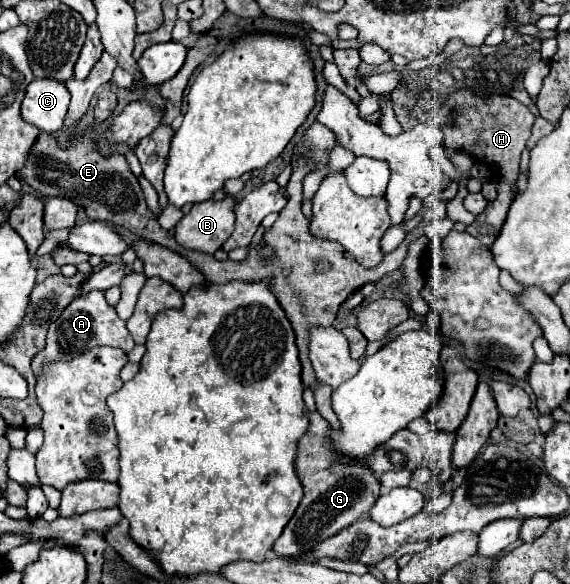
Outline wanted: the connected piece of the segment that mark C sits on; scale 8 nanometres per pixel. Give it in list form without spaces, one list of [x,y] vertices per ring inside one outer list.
[[[34,79],[22,101],[22,119],[36,125],[40,131],[56,133],[64,125],[70,93],[64,81]]]

